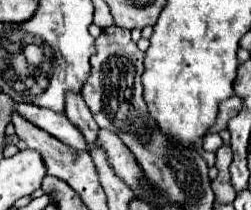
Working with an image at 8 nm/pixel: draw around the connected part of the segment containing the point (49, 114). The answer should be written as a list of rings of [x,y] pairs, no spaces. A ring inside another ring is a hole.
[[[18,103],[16,109],[18,109],[18,113],[22,117],[26,117],[28,121],[32,121],[40,129],[48,131],[50,135],[54,135],[56,139],[60,139],[68,147],[72,147],[76,151],[90,151],[88,143],[86,143],[86,139],[82,135],[82,131],[68,121],[66,113],[54,113],[50,109],[42,109],[42,107],[28,105],[28,103]]]

